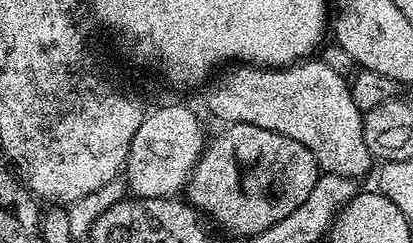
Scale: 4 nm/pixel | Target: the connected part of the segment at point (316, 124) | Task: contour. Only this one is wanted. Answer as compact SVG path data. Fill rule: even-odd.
M318 59L270 69L237 64L208 93L208 109L228 125L253 125L302 143L324 173L360 179L374 165L364 138L364 113L352 98L349 82Z

